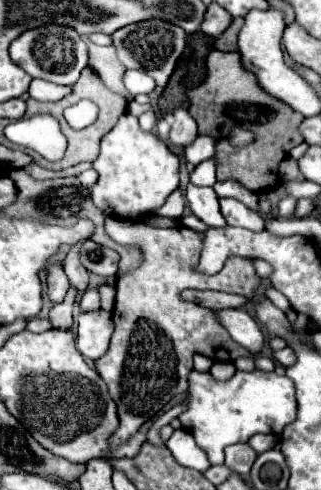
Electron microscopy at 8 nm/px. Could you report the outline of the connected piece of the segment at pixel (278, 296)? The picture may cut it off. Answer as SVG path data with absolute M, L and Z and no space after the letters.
M269 288L269 290L267 290L267 298L269 298L269 300L271 300L279 310L283 310L285 314L293 310L293 308L291 308L291 304L289 304L289 300L287 300L281 292L277 292L275 288Z

